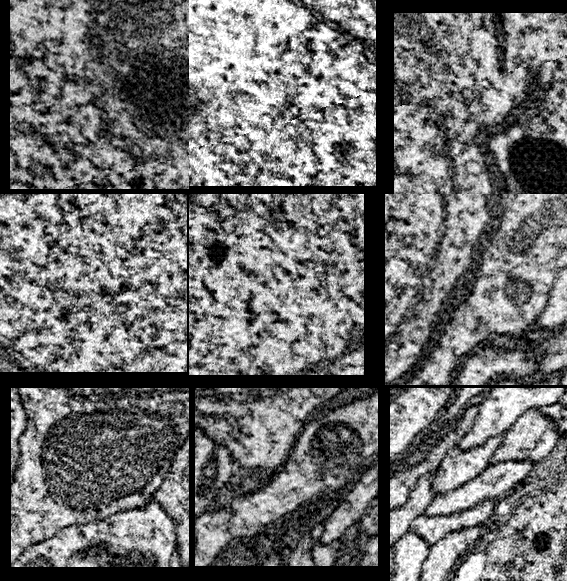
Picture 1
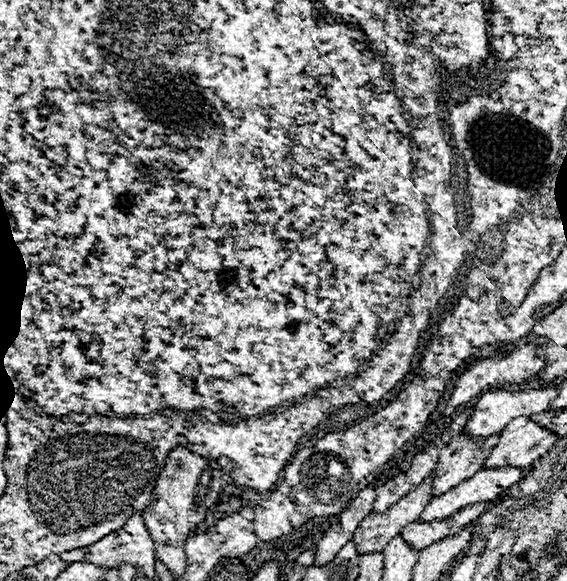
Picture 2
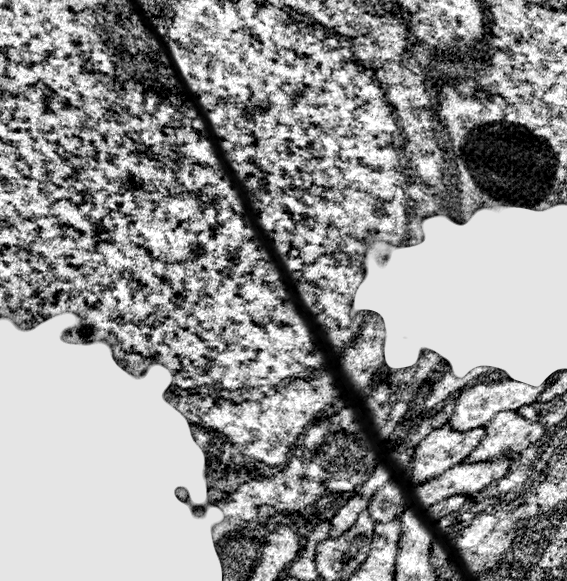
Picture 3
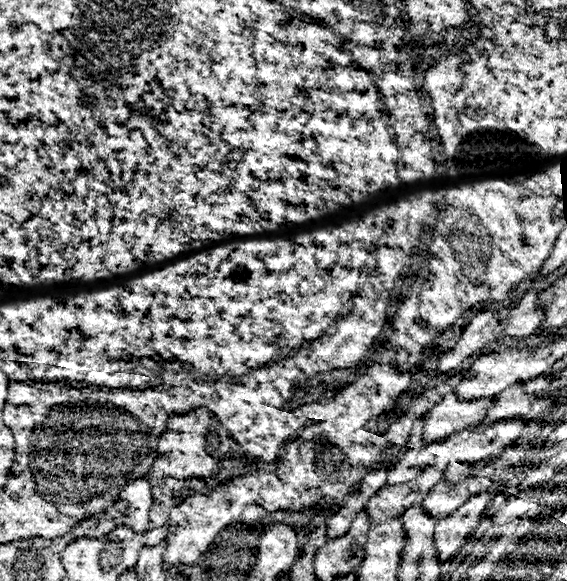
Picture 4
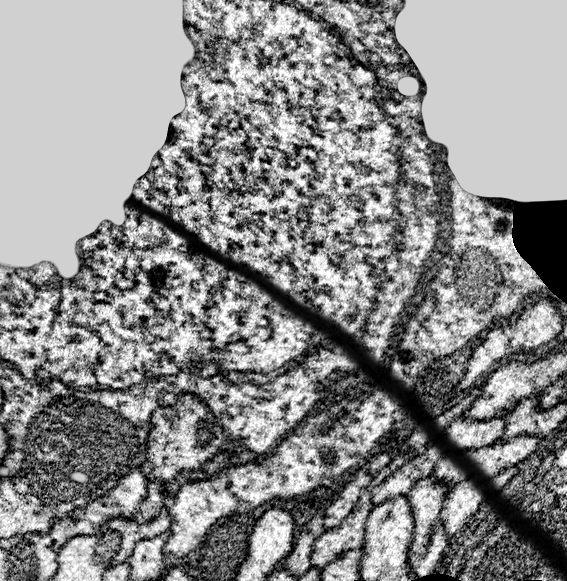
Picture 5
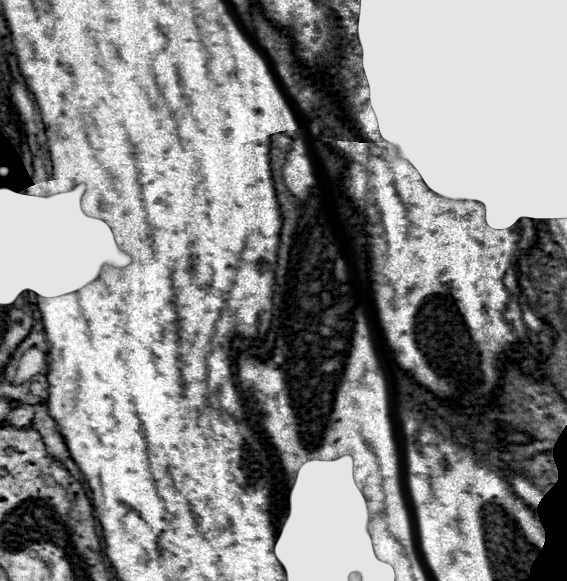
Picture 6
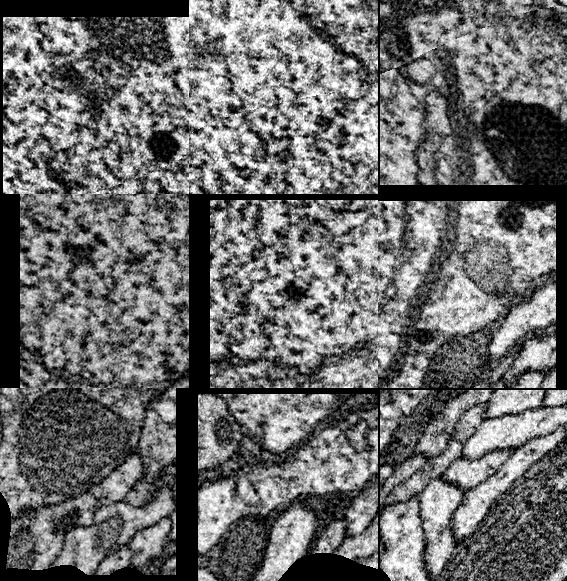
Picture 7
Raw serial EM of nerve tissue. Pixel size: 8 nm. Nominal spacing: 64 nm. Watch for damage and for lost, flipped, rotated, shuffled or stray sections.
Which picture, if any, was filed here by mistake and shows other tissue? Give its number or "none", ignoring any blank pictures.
6

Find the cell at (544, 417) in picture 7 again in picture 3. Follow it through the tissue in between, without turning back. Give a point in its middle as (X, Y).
(468, 478)

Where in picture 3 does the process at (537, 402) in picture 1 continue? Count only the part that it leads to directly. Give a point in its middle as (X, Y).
(477, 406)

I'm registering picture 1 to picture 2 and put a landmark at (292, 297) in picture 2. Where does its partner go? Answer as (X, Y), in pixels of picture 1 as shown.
(283, 272)

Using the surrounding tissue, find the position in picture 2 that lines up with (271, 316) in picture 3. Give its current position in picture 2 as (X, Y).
(262, 335)

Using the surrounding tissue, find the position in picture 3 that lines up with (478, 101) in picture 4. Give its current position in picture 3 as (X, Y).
(484, 95)

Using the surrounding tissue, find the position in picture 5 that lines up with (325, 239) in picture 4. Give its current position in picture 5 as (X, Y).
(331, 286)

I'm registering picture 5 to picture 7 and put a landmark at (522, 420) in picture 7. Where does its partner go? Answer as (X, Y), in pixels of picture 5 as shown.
(489, 444)

